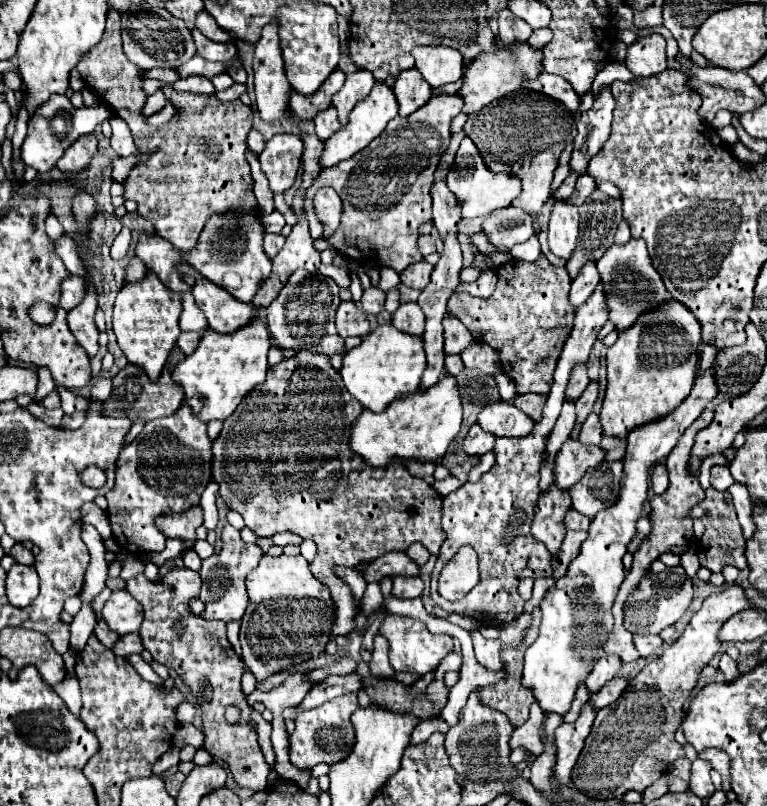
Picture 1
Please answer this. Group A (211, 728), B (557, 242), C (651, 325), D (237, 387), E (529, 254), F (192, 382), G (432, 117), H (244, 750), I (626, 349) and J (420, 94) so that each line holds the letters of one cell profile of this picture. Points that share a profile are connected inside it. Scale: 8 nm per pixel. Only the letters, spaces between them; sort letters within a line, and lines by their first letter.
A H
B
C I
D F
E
G
J

